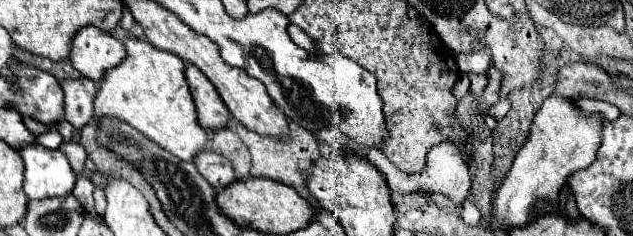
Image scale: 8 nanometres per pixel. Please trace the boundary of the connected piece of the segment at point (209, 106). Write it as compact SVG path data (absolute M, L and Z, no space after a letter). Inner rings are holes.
M187 64L187 82L191 88L191 96L197 108L197 122L203 130L213 132L221 130L229 124L231 112L227 110L225 102L221 100L215 86L207 80L207 76L193 64Z

